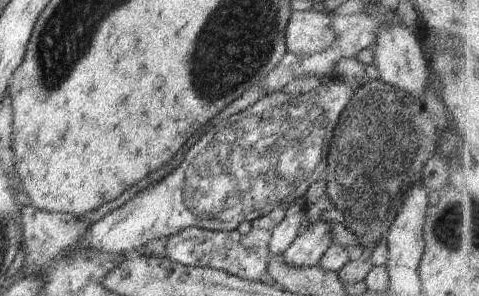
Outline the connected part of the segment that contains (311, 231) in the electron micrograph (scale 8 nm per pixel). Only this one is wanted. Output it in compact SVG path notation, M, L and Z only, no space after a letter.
M322 219L312 220L283 251L284 261L292 267L316 266L332 245L333 226Z

